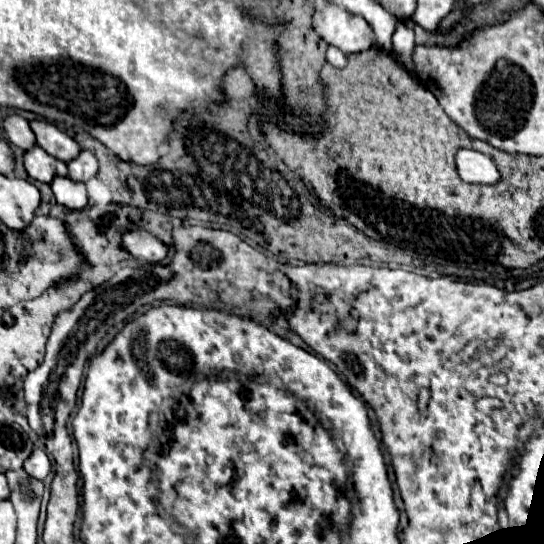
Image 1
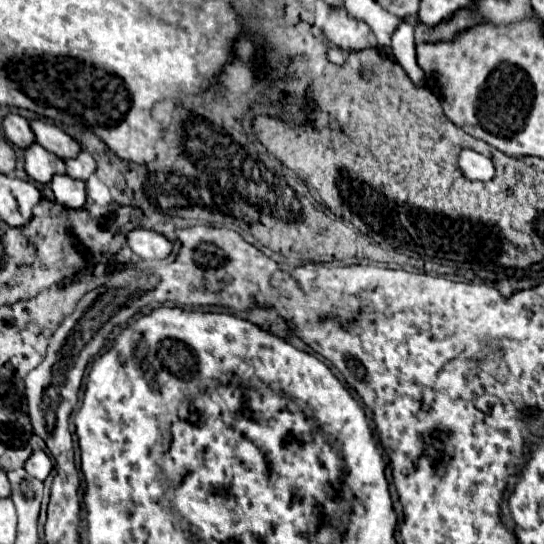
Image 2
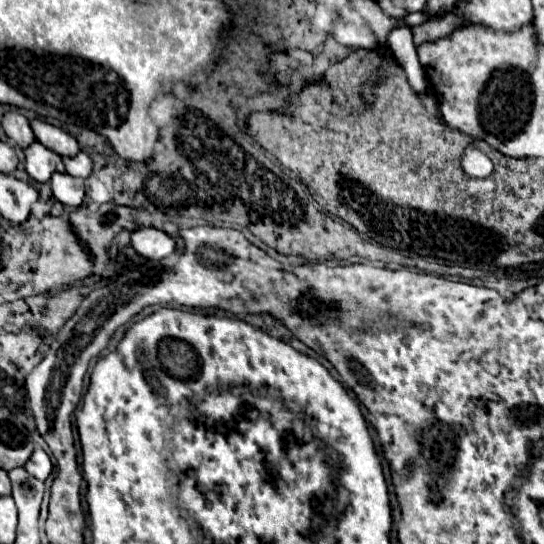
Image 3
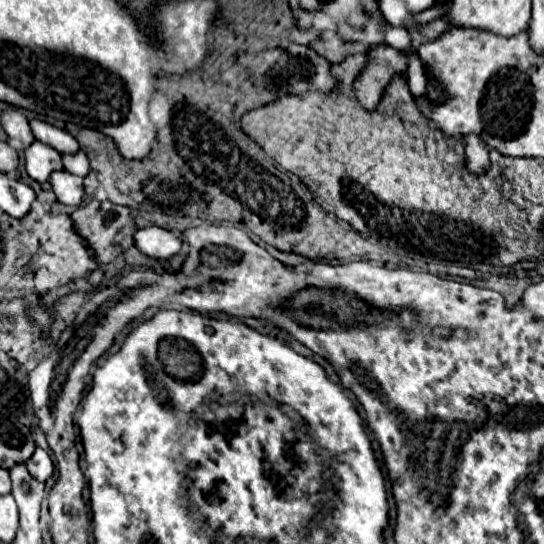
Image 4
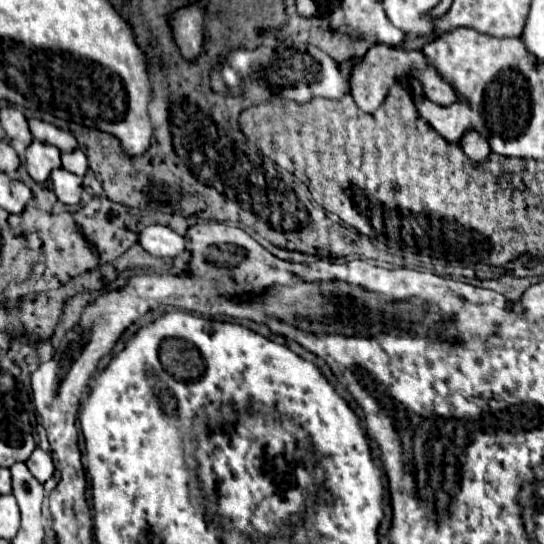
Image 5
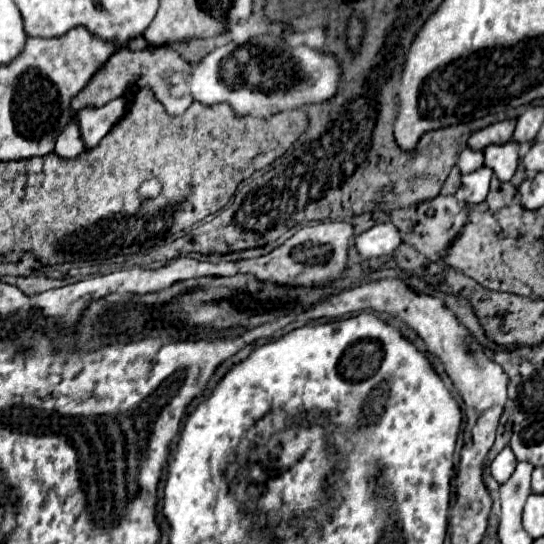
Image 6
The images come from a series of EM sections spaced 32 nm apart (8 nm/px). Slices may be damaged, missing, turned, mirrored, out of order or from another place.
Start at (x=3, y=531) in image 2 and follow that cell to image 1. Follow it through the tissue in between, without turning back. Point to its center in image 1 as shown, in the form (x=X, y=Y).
(x=0, y=521)

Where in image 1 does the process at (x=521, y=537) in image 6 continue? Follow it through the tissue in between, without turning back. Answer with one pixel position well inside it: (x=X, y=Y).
(x=26, y=493)

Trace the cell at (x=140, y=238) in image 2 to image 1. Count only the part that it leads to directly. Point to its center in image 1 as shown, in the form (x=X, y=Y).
(x=142, y=244)

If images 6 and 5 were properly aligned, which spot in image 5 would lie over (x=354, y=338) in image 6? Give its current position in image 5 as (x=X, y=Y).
(x=189, y=338)

